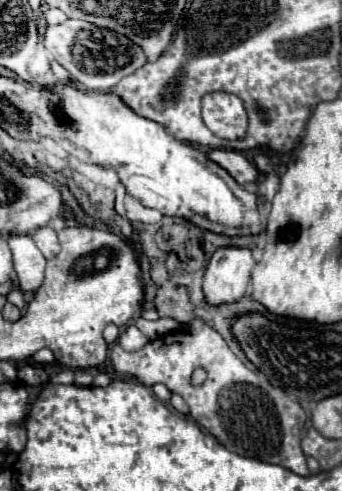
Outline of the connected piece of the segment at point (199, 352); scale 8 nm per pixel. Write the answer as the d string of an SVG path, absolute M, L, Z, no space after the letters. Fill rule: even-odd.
M194 319L190 323L190 331L178 331L168 337L150 341L134 353L128 353L118 343L114 343L112 361L118 373L132 375L138 383L146 387L164 383L172 393L178 393L190 405L190 415L194 417L194 421L210 431L226 449L244 457L282 465L298 475L310 473L306 467L306 457L300 449L306 411L280 387L274 387L270 383L268 387L264 387L266 379L250 371L230 351L222 335L200 319ZM196 367L204 367L208 371L208 379L202 387L190 385L190 375ZM230 385L232 391L226 389ZM222 389L224 403L220 401Z

